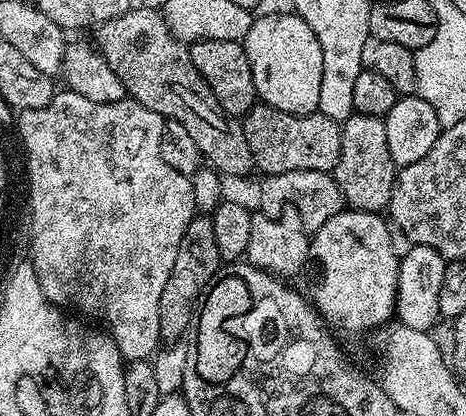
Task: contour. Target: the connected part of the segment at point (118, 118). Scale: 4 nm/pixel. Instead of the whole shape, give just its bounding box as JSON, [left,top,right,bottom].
[17,88,197,362]

